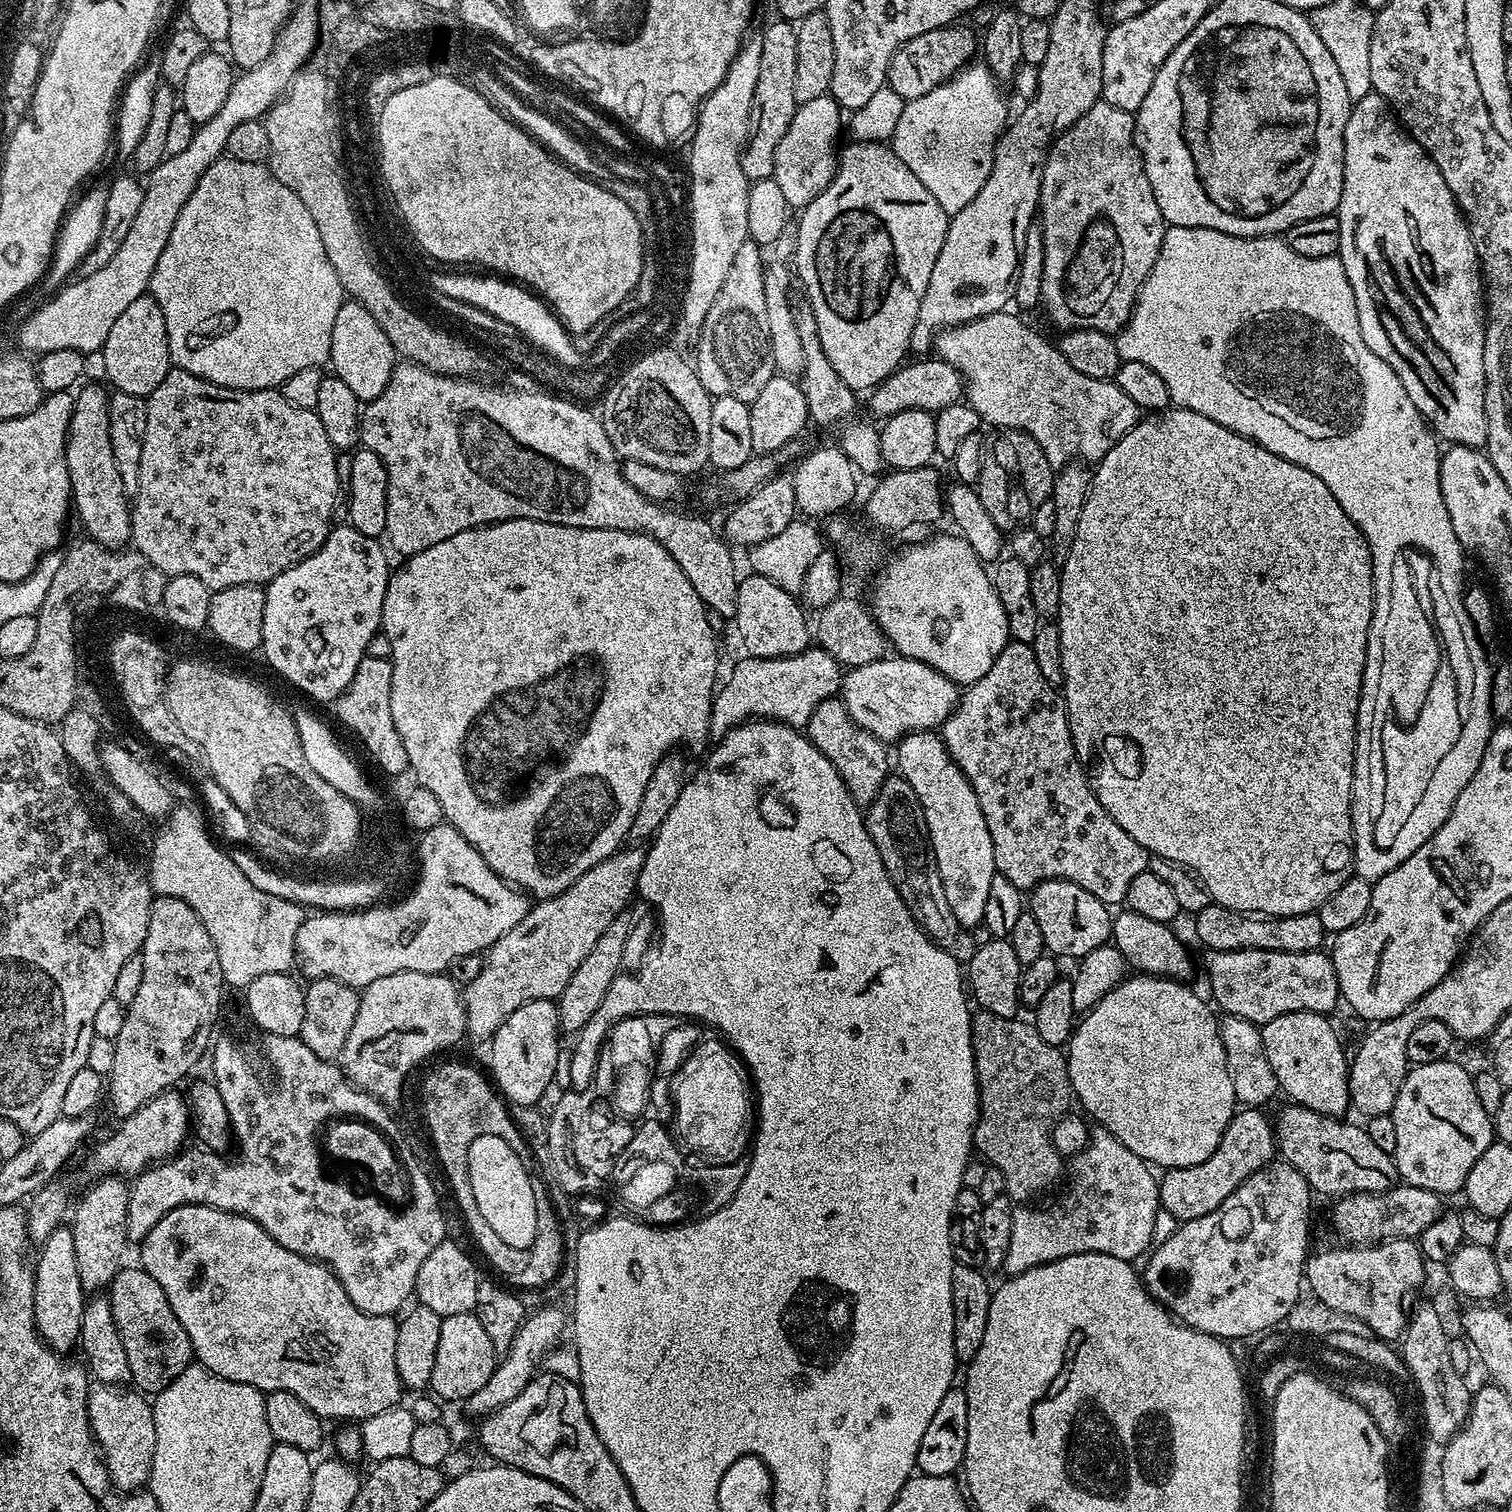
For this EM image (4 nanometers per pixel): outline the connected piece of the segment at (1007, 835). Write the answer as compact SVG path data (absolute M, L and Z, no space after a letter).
M1017 640L1008 643L994 666L978 682L961 691L956 708L938 735L978 798L986 830L990 830L990 842L994 842L994 862L999 875L1021 890L1031 890L1043 880L1069 880L1082 886L1082 890L1090 890L1103 904L1125 903L1130 882L1148 871L1150 854L1102 810L1102 802L1092 793L1074 750L1067 707L1061 693L1042 678L1031 644Z

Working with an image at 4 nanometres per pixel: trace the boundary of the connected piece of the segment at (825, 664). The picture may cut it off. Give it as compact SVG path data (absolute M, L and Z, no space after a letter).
M809 646L805 652L786 658L745 655L743 659L733 666L728 681L723 681L712 697L709 737L725 736L731 728L753 718L779 720L797 730L807 729L810 714L818 710L823 700L839 693L842 665L819 646Z

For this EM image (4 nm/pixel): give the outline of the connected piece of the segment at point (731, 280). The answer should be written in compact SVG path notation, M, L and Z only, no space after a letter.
M750 239L738 246L726 282L722 282L722 290L718 290L718 298L714 298L714 306L710 306L710 314L706 314L694 344L694 367L706 391L714 398L729 396L749 405L776 372L770 350L770 325L766 323L766 263L760 252L763 252L761 245Z

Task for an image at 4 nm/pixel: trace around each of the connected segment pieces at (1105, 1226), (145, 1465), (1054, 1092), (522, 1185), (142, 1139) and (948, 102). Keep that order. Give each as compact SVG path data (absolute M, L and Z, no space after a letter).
M1096 1126L1091 1129L1087 1146L1077 1156L1071 1157L1070 1164L1072 1185L1053 1204L1048 1204L1045 1208L1013 1207L1010 1246L1006 1248L1006 1258L1002 1265L1008 1276L1017 1276L1034 1266L1049 1264L1058 1258L1079 1252L1105 1252L1132 1262L1135 1261L1135 1256L1143 1257L1153 1247L1156 1214L1161 1211L1160 1186L1157 1173L1148 1161L1138 1158L1134 1150L1122 1146L1122 1142L1114 1138L1114 1134Z
M89 1383L86 1410L92 1438L113 1488L127 1494L149 1483L154 1462L154 1414L151 1403L139 1391L112 1384Z
M983 1010L977 1011L972 1018L972 1049L980 1091L980 1113L972 1135L975 1151L991 1167L1002 1170L1005 1193L1013 1201L1031 1201L1028 1200L1031 1196L1036 1196L1043 1188L1050 1187L1060 1176L1062 1157L1058 1150L1054 1150L1052 1127L1057 1120L1069 1115L1071 1108L1068 1107L1074 1104L1065 1053L1042 1042L1038 1030L1031 1023L1023 1024L1020 1018L998 1018L998 1014Z
M474 1138L468 1151L470 1187L474 1190L478 1210L482 1210L482 1218L486 1218L502 1242L525 1250L532 1247L536 1237L536 1188L528 1177L528 1166L502 1138Z
M169 1090L158 1094L146 1106L142 1106L134 1114L123 1117L113 1136L108 1136L88 1156L88 1172L92 1178L120 1177L135 1178L149 1166L159 1164L181 1151L185 1147L184 1139L190 1136L190 1109L188 1101L179 1091Z
M969 63L968 67L960 69L945 84L930 90L930 94L922 94L922 98L907 101L902 118L898 118L898 126L890 141L892 151L898 154L898 158L902 158L902 162L906 162L906 166L910 166L918 182L922 182L922 186L934 194L938 206L950 214L962 210L962 206L966 206L966 202L970 202L974 194L982 190L986 178L990 178L996 142L1010 120L1006 109L996 108L996 104L1004 100L1003 94L996 92L997 84L987 64Z

